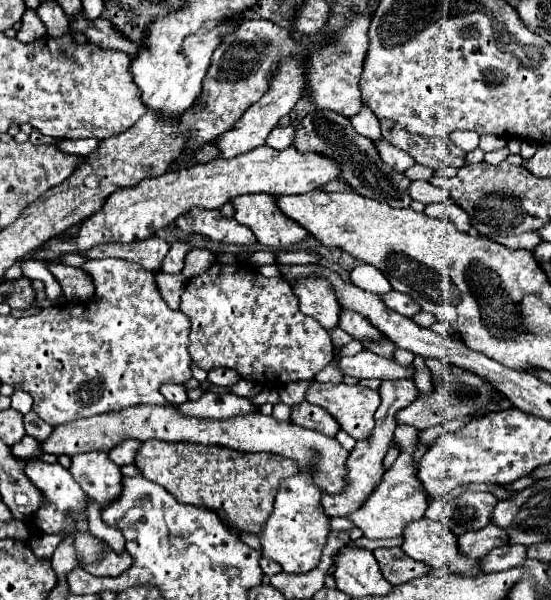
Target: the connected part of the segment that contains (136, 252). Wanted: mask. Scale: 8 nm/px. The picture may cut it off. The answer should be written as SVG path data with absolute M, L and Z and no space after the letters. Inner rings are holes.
M148 237L148 241L136 241L136 245L96 245L96 249L88 249L88 253L80 253L88 259L128 259L140 263L144 269L158 273L162 259L168 253L168 243L160 237Z

